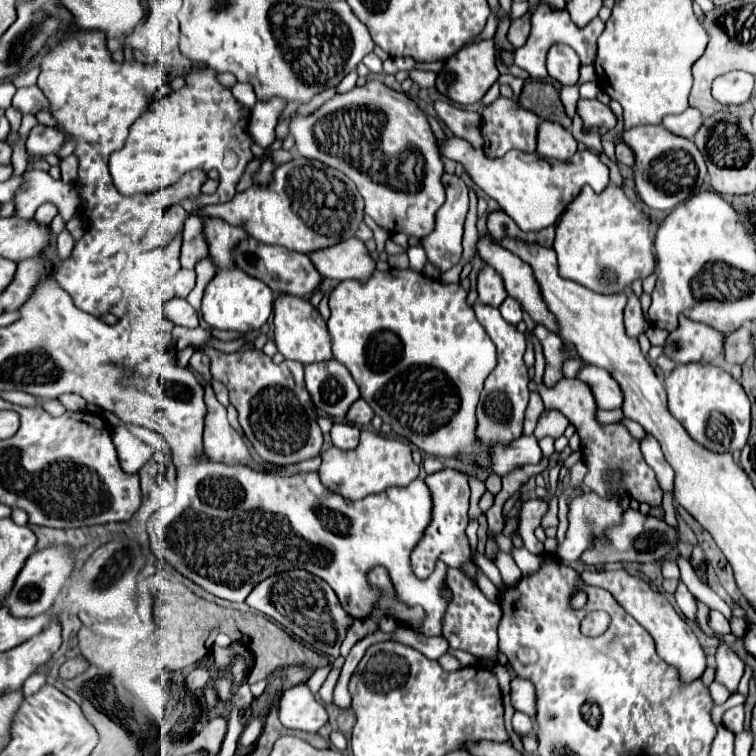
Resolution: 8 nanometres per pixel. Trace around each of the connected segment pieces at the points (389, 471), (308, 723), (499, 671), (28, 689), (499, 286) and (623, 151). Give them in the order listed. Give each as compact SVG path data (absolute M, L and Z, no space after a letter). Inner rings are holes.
M372 430L361 431L361 443L353 451L329 447L321 453L319 479L327 489L333 489L345 499L363 499L373 493L381 493L389 487L405 487L419 475L419 465L411 459L409 443L400 438L390 438Z
M295 685L283 691L279 707L279 719L289 729L319 731L323 725L329 723L327 709L321 701L315 699L307 685Z
M498 663L492 669L492 672L497 677L502 694L508 695L510 693L511 675L507 666L503 666Z
M43 673L31 675L31 677L25 681L25 685L23 685L23 697L31 697L31 695L37 693L45 683L47 683L47 681L45 681L45 675L43 675Z
M483 267L479 271L477 291L479 291L479 301L485 305L493 305L493 307L499 307L507 297L503 279L499 277L499 273L493 267Z
M623 141L617 145L617 153L615 153L615 157L617 157L617 161L619 161L619 163L623 163L623 165L629 165L629 167L633 167L633 165L635 165L633 149L629 149Z

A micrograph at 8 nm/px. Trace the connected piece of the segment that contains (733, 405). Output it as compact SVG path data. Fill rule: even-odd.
M687 363L687 365L677 365L669 377L665 377L665 391L667 391L667 403L671 415L687 429L693 441L703 445L709 451L715 453L735 453L741 451L749 439L749 429L751 429L751 403L741 387L739 381L735 381L727 371L713 363Z

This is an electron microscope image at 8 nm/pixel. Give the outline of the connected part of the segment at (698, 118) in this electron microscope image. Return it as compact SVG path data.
M689 107L687 111L679 113L679 115L669 115L665 117L663 125L675 133L675 135L681 135L681 137L687 137L687 139L693 139L693 133L697 133L697 129L701 127L701 121L703 121L703 113L699 109L693 109Z

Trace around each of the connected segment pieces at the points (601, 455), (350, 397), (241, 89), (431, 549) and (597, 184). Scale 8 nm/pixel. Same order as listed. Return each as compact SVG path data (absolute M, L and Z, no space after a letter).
M561 379L555 387L545 387L545 385L537 385L537 383L529 383L529 389L533 393L539 393L545 409L557 409L561 411L575 427L577 433L581 437L581 451L583 451L583 463L587 465L587 475L583 479L583 485L587 485L589 489L605 495L607 487L603 483L603 475L609 469L623 469L623 487L627 491L629 497L637 499L639 503L649 503L649 505L661 505L663 499L663 489L657 485L657 477L653 473L653 469L645 463L645 459L641 457L639 451L639 441L635 437L631 437L631 433L621 425L599 425L595 421L595 399L589 391L589 387L579 381L579 379Z
M337 359L307 365L305 387L313 403L331 417L345 417L353 401L361 397L351 373Z
M237 83L233 89L233 95L245 105L245 107L253 107L255 105L255 101L257 101L257 95L253 93L253 87L249 85L249 83Z
M443 469L439 473L427 475L425 483L429 485L429 491L433 495L433 521L427 527L425 537L417 543L411 555L413 571L419 577L427 577L433 571L437 559L445 561L449 567L461 567L463 563L471 561L471 549L469 549L469 541L465 535L467 523L469 523L467 519L467 509L469 509L467 475L457 469Z
M457 137L445 143L439 141L439 149L441 155L463 163L473 183L493 197L521 231L541 231L543 227L555 225L569 201L581 191L581 185L590 185L596 193L609 185L609 167L593 151L577 151L569 161L543 159L537 153L521 151L509 151L499 159L487 159L481 149L473 149L465 139Z

